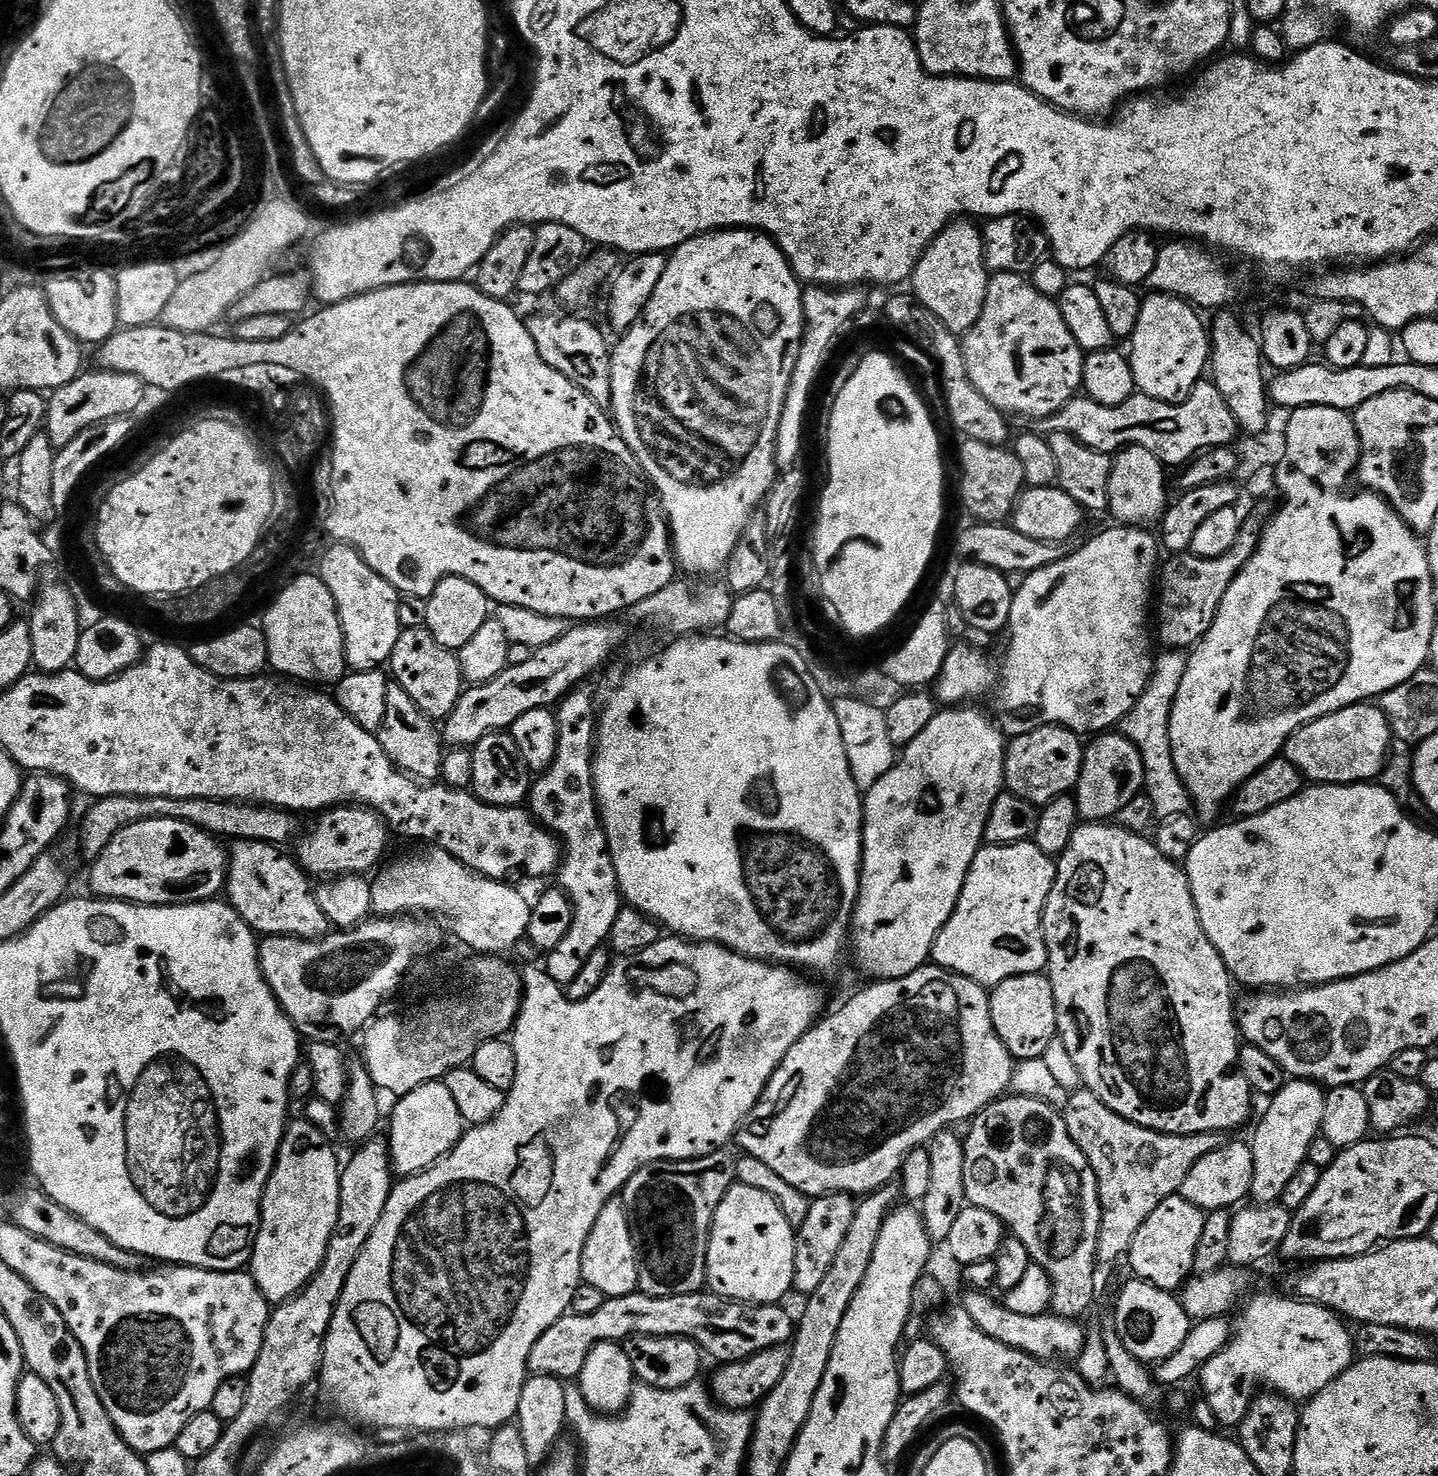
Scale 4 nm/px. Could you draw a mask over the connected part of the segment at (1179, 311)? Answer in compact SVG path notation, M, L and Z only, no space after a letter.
M1152 292L1143 297L1138 326L1130 338L1134 382L1143 395L1167 404L1181 404L1201 383L1210 364L1210 332L1200 321L1201 313L1187 300Z

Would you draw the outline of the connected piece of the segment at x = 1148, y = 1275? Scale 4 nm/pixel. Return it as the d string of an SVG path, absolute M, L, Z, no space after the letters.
M1179 1194L1166 1198L1166 1202L1138 1226L1138 1234L1134 1234L1134 1242L1126 1257L1126 1264L1132 1267L1131 1275L1158 1286L1163 1292L1175 1293L1183 1289L1193 1275L1194 1250L1198 1250L1205 1215L1201 1208L1186 1202Z

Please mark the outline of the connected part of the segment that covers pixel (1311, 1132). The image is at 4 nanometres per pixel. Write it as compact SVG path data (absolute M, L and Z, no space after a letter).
M1309 1080L1287 1081L1271 1100L1250 1143L1254 1154L1254 1175L1249 1195L1256 1204L1277 1203L1286 1183L1298 1166L1307 1161L1311 1142L1323 1129L1326 1094L1323 1087Z

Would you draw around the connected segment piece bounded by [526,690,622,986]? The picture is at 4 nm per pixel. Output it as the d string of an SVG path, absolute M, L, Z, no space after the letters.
M571 691L555 709L558 750L551 766L535 777L526 801L532 815L556 837L562 849L558 884L568 893L572 903L572 921L570 930L566 930L566 938L562 938L562 942L558 942L558 946L554 946L554 950L546 956L546 970L550 978L561 986L574 982L582 966L586 966L590 954L607 945L610 926L614 926L614 918L618 918L622 907L618 874L608 849L604 822L600 819L600 804L596 800L596 783L592 773L598 704L596 708L591 694L580 691Z

